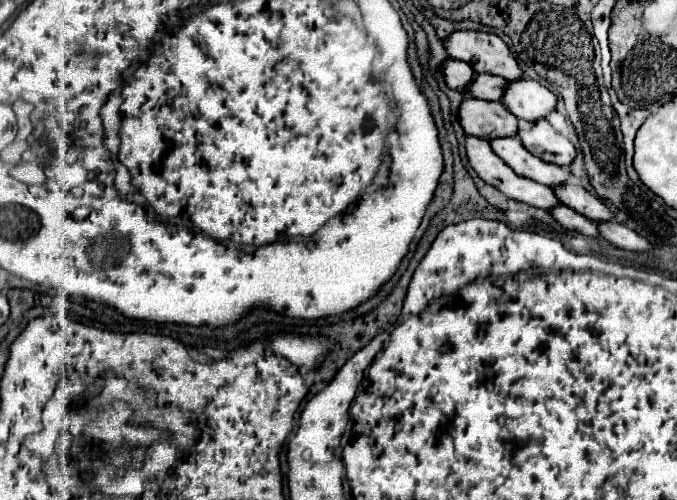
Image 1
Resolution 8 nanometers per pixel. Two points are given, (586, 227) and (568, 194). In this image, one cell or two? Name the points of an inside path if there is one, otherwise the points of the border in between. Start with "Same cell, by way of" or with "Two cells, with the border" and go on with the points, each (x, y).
Two cells, with the border (561, 204), (574, 209), (574, 211), (584, 215), (590, 221), (597, 221)

